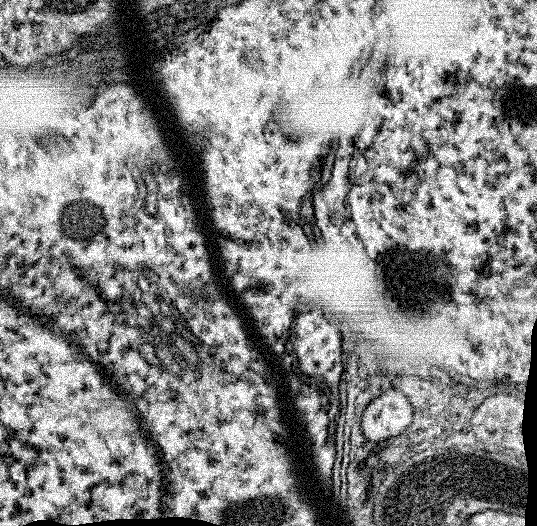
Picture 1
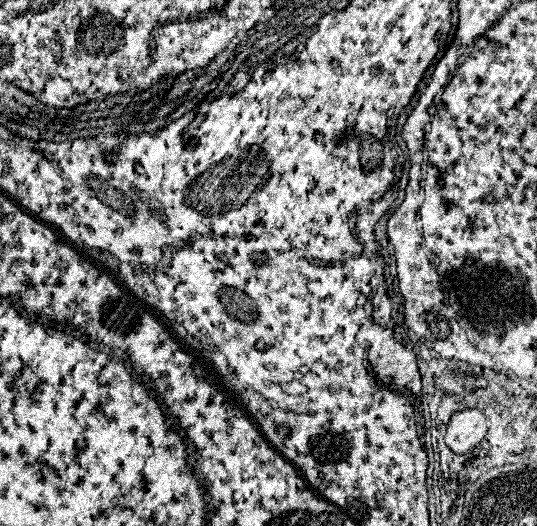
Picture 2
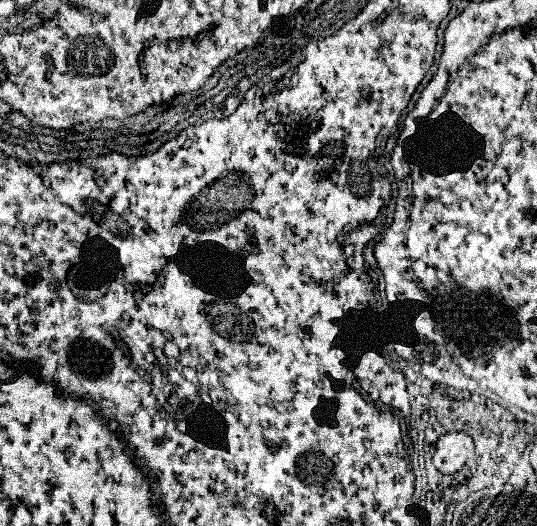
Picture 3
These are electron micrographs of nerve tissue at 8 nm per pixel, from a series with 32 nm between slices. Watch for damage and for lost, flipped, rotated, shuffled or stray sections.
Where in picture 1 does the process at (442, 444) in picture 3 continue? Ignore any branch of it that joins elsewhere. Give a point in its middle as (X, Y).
(389, 415)

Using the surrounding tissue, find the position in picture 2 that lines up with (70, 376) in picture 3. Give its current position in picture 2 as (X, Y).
(101, 336)

